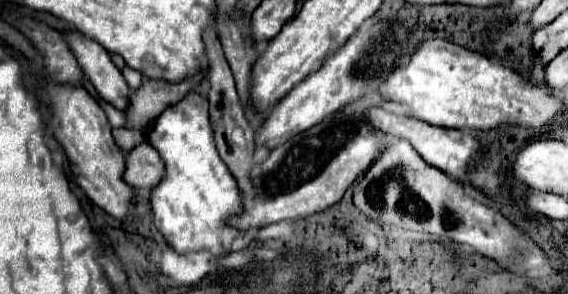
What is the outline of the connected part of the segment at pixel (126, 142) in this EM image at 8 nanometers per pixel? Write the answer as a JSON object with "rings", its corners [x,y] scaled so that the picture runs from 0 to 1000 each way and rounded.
{"rings":[[[211,435],[211,442],[201,442],[201,476],[204,476],[204,490],[211,490],[211,503],[215,503],[218,517],[225,517],[225,510],[236,503],[239,490],[254,483],[254,449]]]}

